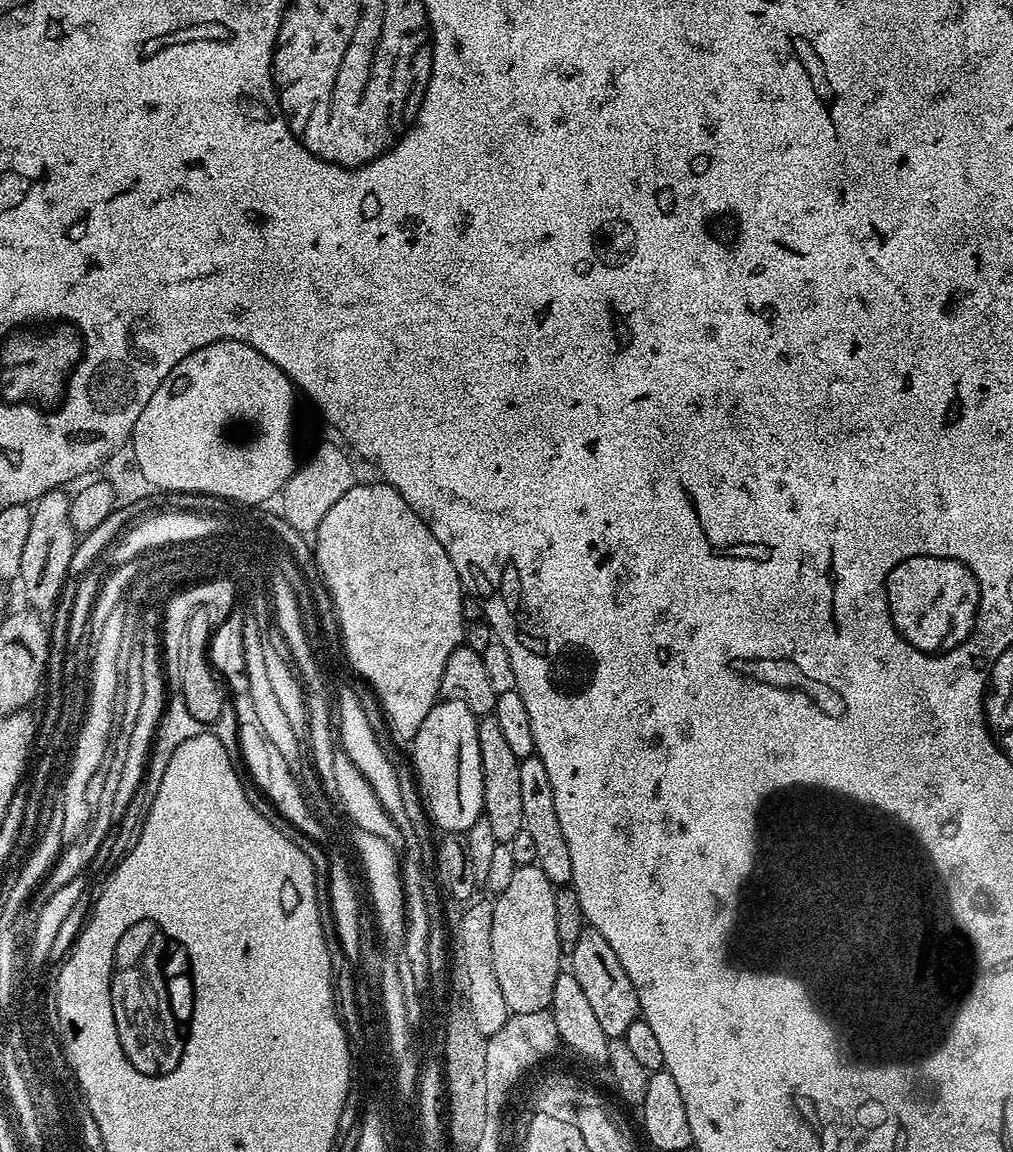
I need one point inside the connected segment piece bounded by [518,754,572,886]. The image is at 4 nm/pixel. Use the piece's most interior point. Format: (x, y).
(540, 819)

